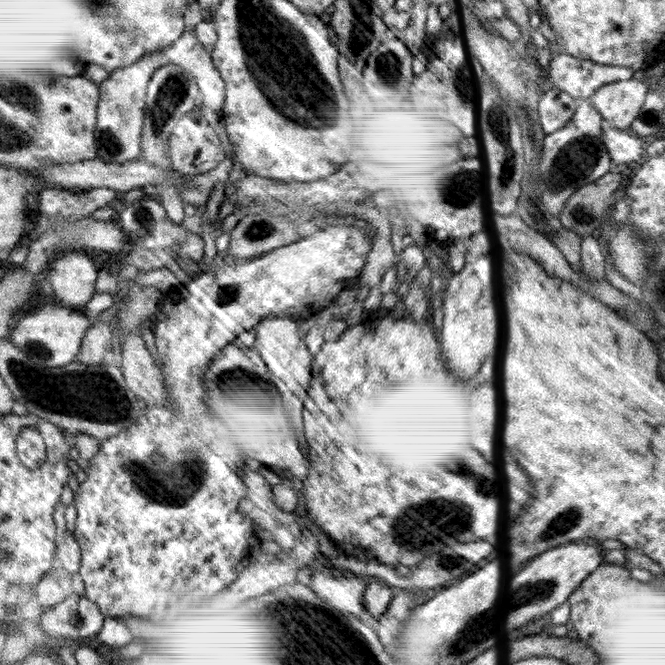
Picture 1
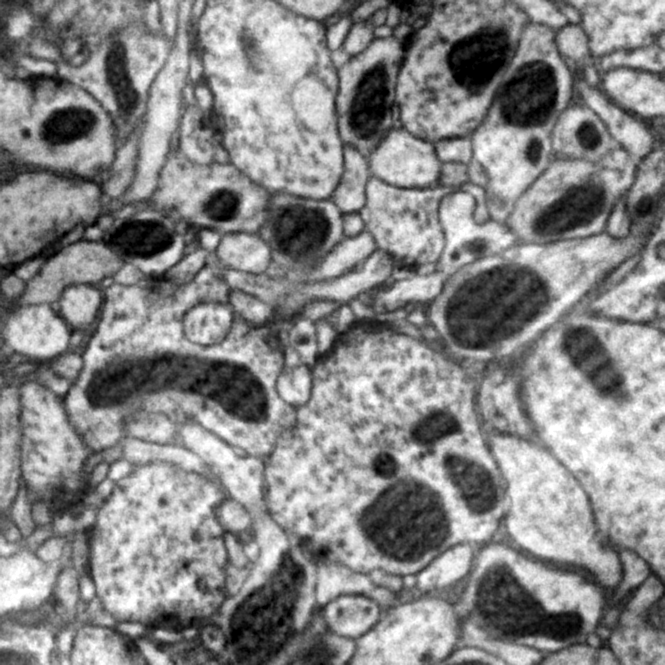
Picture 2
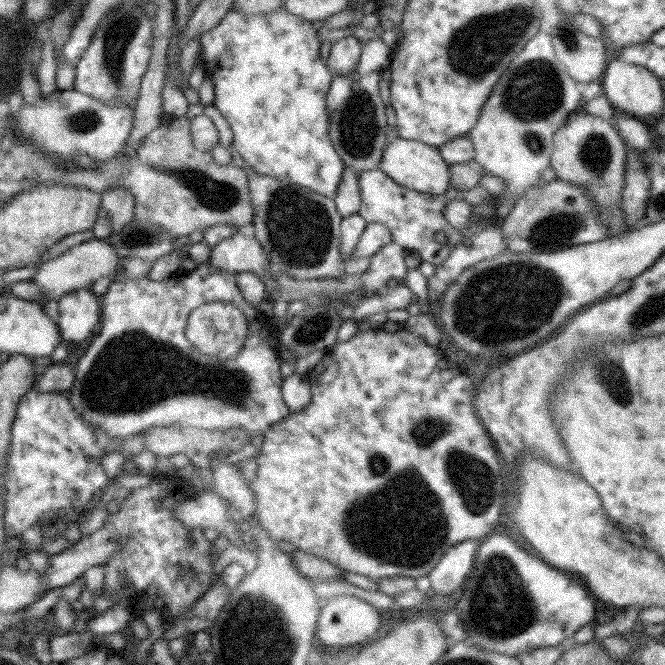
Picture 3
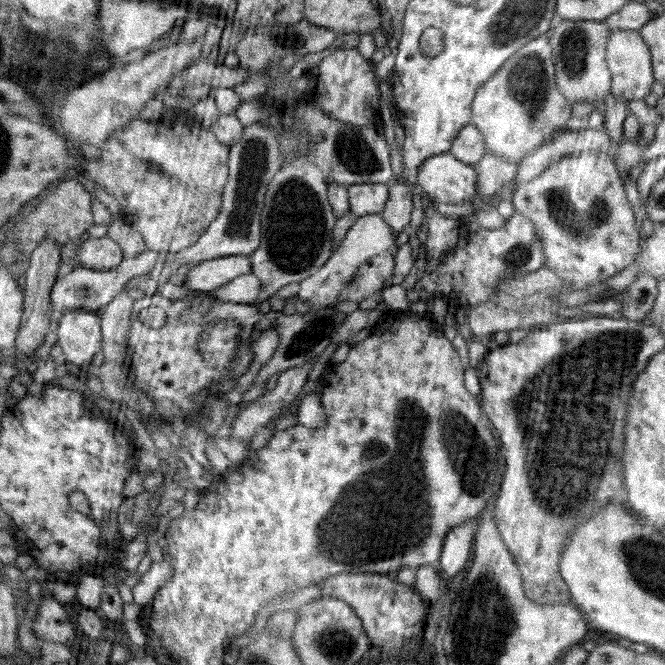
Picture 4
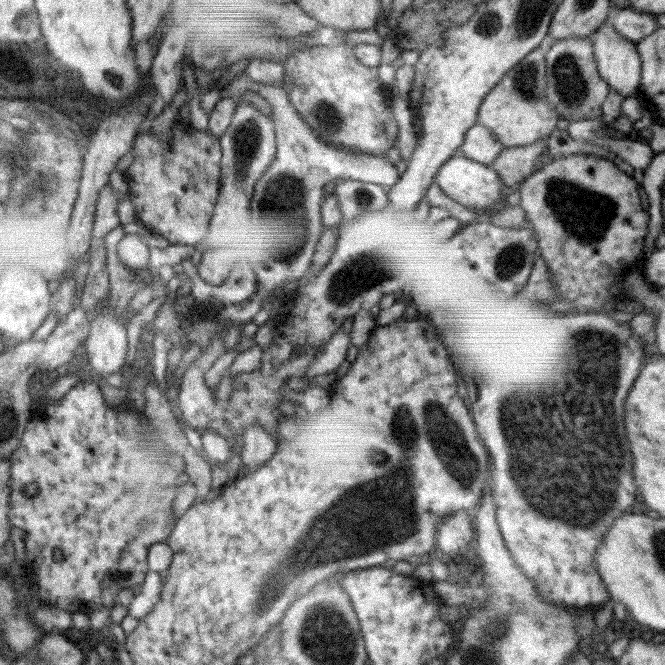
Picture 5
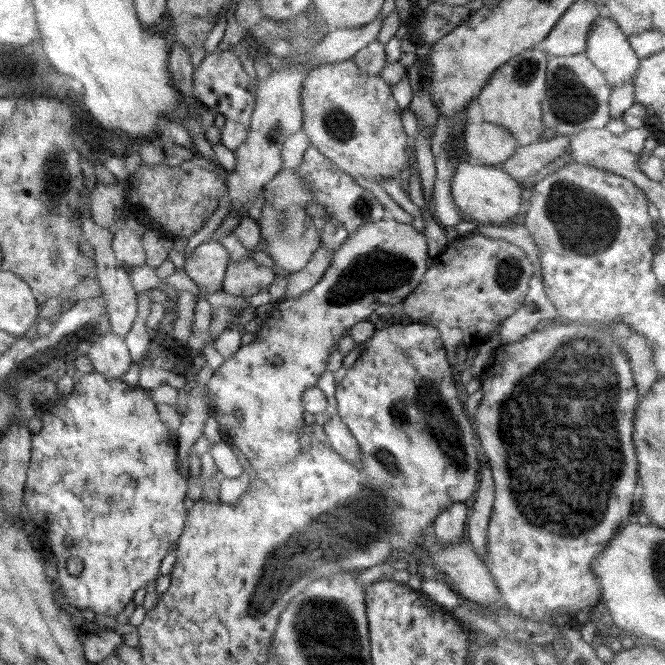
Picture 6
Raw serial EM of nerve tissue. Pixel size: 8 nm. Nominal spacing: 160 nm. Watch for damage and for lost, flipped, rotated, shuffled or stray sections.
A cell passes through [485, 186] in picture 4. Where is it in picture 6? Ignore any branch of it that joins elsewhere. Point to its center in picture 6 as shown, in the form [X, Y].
[529, 160]

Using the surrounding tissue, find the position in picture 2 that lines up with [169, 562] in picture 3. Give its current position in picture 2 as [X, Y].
[179, 557]

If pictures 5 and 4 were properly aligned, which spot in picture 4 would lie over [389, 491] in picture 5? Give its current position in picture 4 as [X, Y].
[390, 485]

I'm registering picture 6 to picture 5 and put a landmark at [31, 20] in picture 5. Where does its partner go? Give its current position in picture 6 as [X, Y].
[20, 16]

